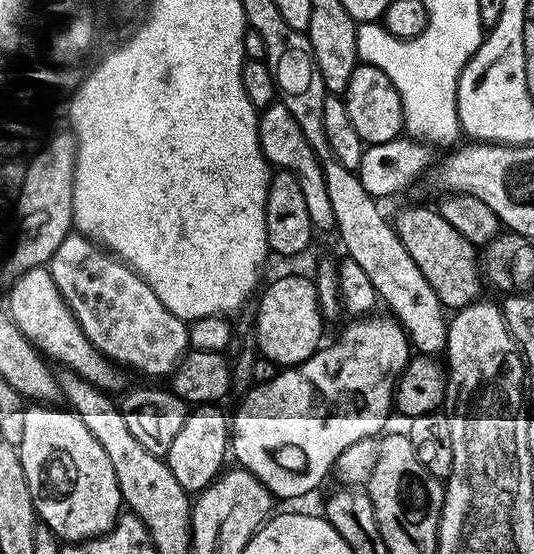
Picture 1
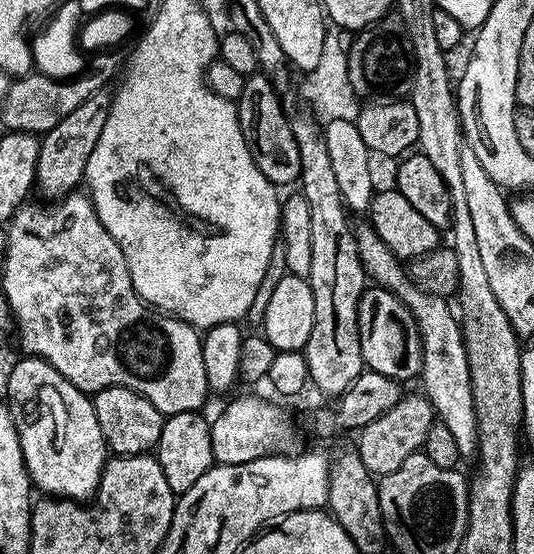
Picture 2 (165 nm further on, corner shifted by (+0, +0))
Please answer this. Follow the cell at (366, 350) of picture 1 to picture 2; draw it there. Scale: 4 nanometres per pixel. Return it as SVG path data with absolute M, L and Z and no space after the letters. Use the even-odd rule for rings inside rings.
M240 396L237 400L232 400L220 413L216 420L211 421L212 433L210 442L212 443L212 458L218 464L241 464L242 462L254 462L263 456L273 454L284 454L289 451L292 440L288 437L288 427L292 420L276 404L271 404L268 400L263 400L260 396Z

